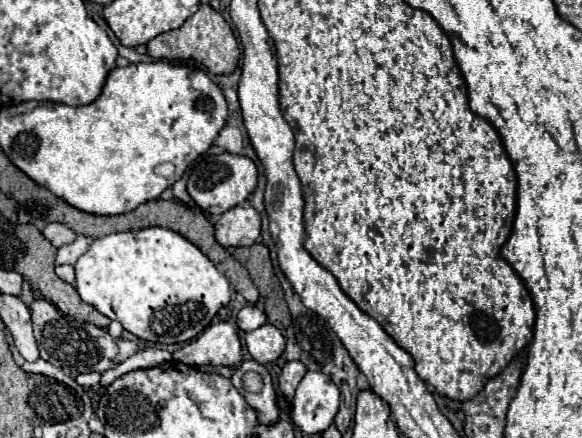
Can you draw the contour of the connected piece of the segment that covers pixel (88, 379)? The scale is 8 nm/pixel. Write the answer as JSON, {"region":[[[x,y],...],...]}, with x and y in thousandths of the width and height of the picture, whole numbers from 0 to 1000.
{"region":[[[143,852],[143,856],[132,856],[129,870],[143,884],[143,888],[160,888],[160,884],[170,884],[170,852]]]}

